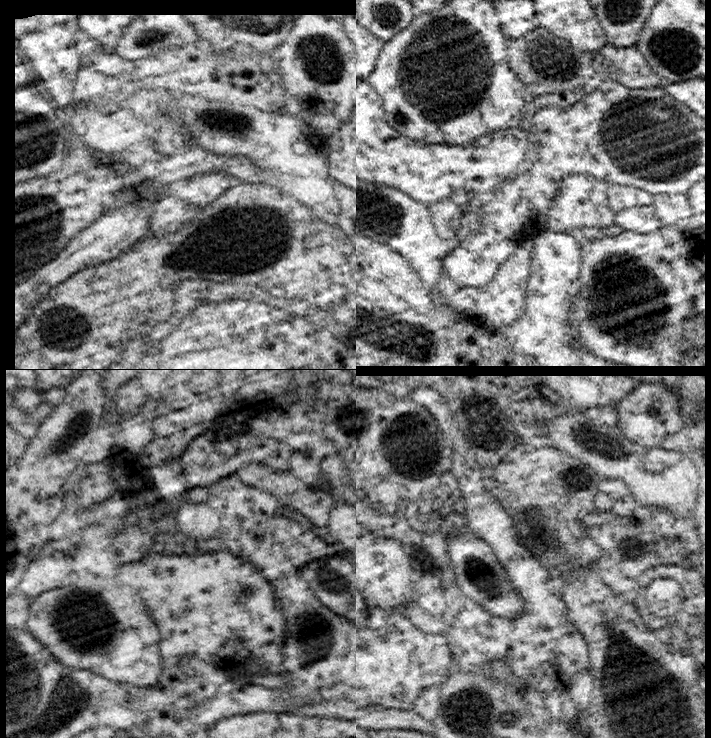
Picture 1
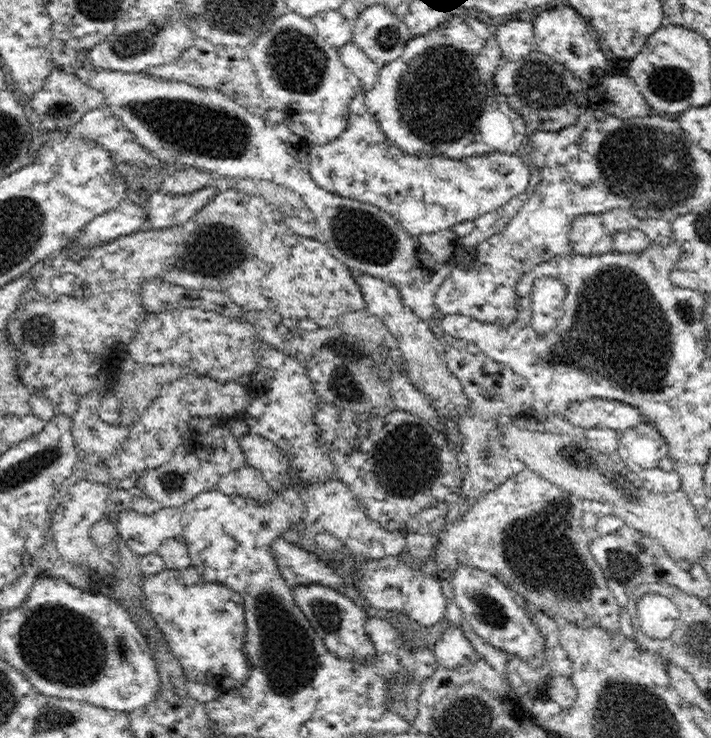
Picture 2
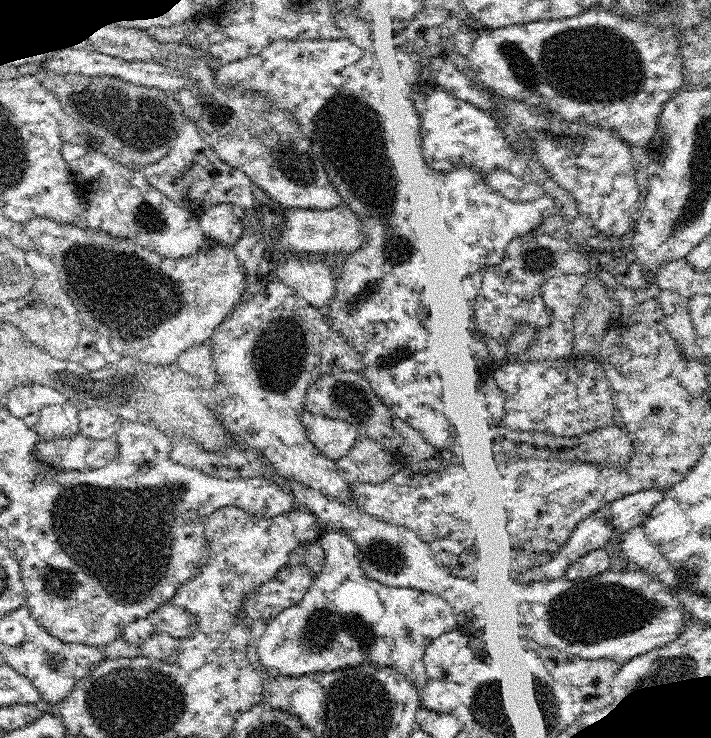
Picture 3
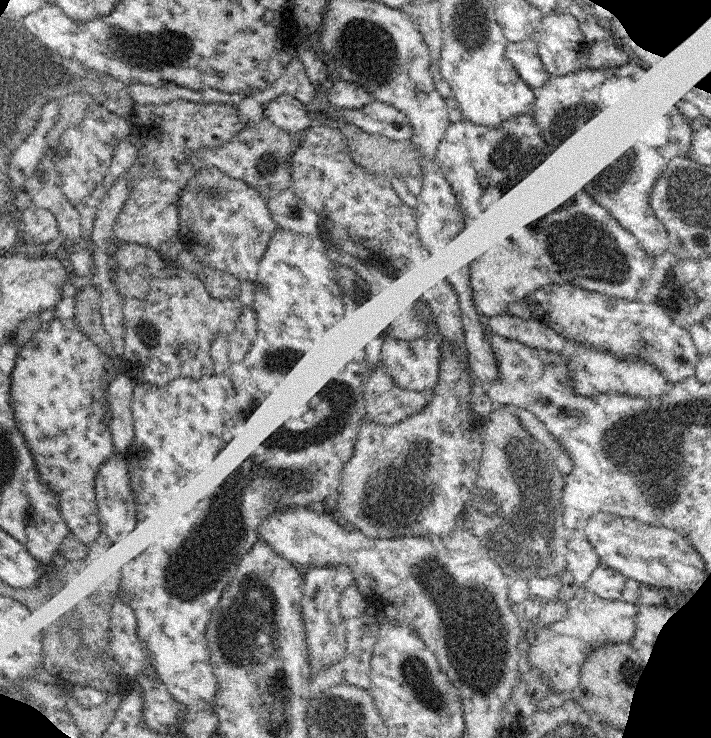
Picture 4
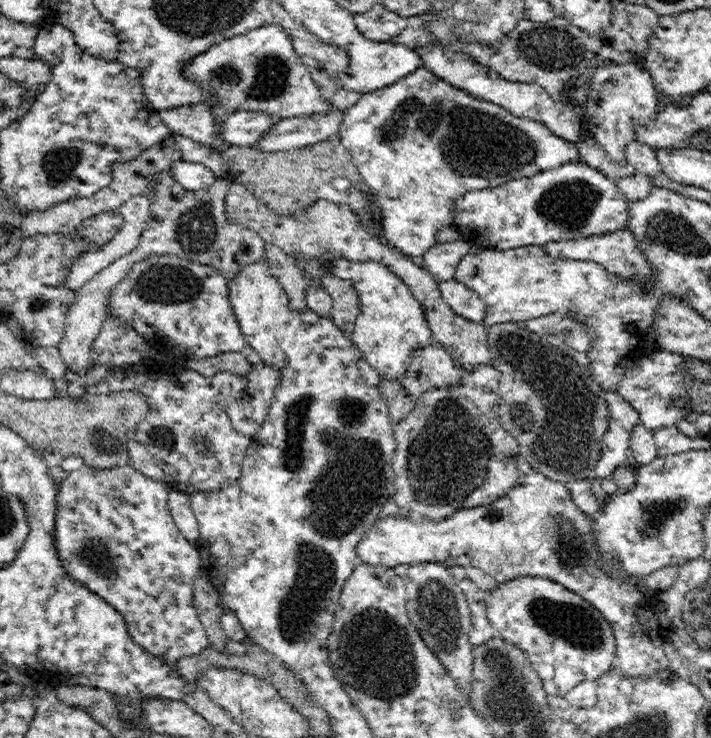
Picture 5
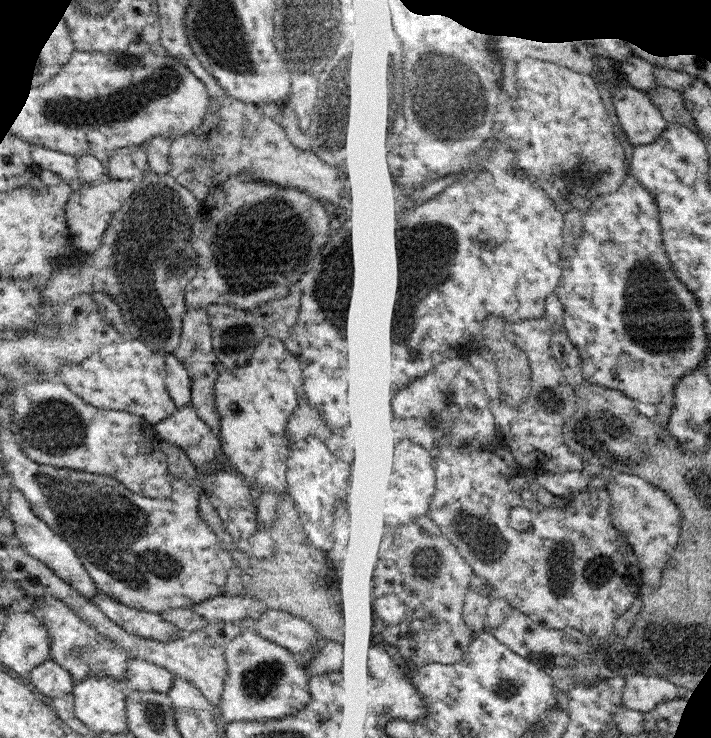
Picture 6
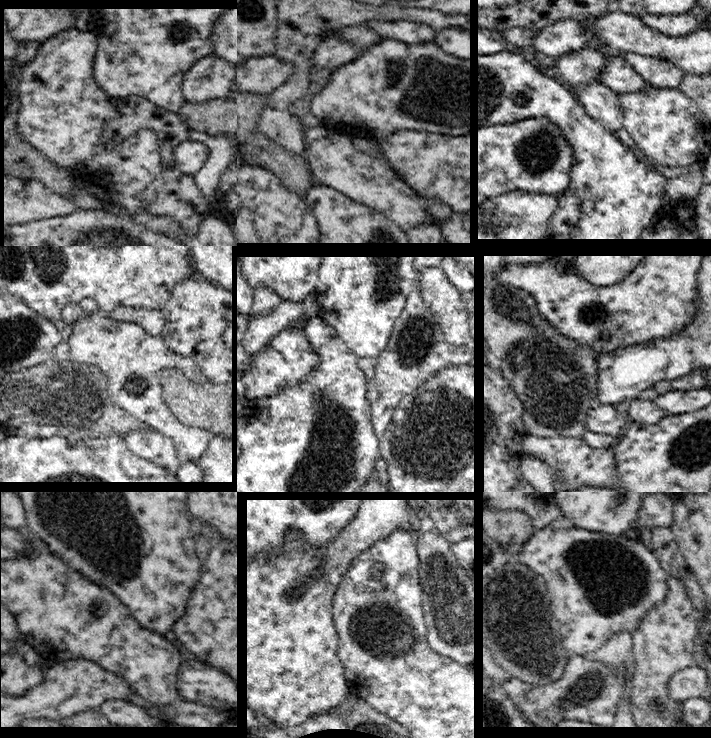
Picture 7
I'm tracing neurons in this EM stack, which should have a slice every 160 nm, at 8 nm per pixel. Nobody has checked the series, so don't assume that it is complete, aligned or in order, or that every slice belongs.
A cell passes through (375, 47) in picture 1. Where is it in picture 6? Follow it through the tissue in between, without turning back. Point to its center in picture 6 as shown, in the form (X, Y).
(142, 676)

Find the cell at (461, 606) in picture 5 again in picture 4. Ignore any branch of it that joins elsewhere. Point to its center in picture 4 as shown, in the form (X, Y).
(326, 641)

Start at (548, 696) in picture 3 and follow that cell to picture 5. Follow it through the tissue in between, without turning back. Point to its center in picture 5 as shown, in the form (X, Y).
(373, 65)

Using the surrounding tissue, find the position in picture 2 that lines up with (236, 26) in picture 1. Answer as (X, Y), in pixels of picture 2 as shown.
(214, 32)

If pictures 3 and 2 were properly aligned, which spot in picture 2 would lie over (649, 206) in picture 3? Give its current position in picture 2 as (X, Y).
(44, 501)

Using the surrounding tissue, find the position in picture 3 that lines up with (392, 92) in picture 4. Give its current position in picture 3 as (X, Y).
(548, 606)

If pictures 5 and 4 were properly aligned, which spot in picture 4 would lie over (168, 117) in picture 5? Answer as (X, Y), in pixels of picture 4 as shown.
(306, 57)

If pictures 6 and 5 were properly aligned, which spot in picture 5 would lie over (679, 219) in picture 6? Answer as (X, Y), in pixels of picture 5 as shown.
(111, 654)

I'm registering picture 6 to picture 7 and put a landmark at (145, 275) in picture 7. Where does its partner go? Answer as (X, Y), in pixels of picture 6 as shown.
(492, 498)

